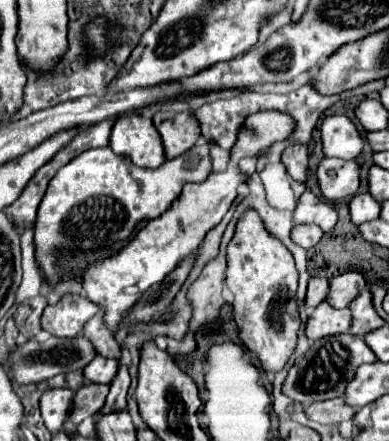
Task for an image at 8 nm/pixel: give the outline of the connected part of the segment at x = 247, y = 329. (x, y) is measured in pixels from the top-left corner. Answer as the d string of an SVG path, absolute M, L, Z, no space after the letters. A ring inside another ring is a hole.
M248 208L236 224L234 238L228 244L228 278L226 284L234 294L234 318L240 328L240 340L244 346L258 354L266 372L280 370L288 356L294 352L300 316L296 308L298 272L290 250L274 238L266 228L258 212Z

